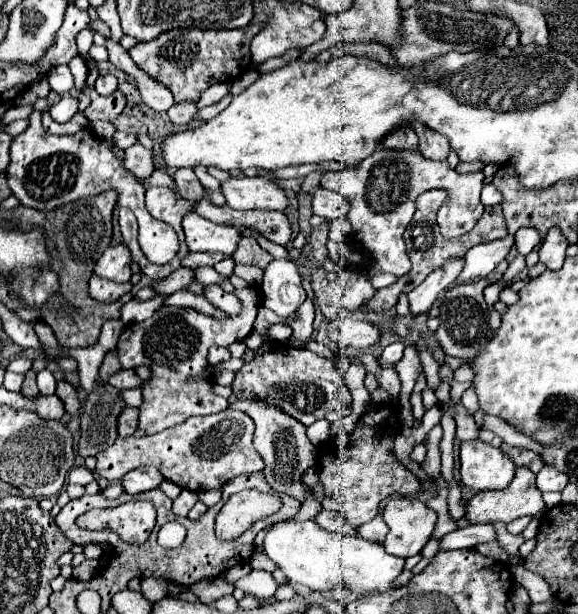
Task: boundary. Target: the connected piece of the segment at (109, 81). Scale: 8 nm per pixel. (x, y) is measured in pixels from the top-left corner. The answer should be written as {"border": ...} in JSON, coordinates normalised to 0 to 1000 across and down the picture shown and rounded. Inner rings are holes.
{"border":[[[171,122],[164,132],[164,148],[171,155],[192,155],[202,145],[202,132],[199,122]]]}

